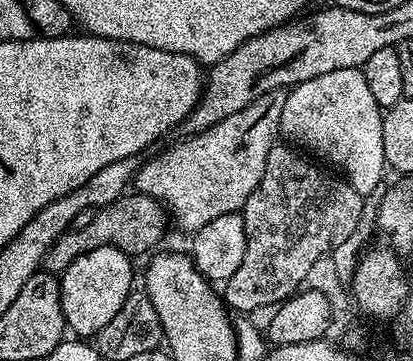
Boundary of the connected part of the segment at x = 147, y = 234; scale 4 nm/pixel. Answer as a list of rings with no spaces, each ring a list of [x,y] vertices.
[[[125,193],[124,197],[114,200],[108,206],[99,207],[94,220],[87,228],[70,229],[58,236],[58,240],[54,240],[54,244],[50,244],[46,252],[43,269],[47,273],[59,276],[66,268],[70,268],[70,264],[74,264],[74,260],[78,260],[78,256],[86,256],[86,252],[94,252],[94,248],[103,246],[113,246],[129,256],[144,253],[147,255],[159,247],[156,245],[164,234],[164,218],[166,222],[164,207],[155,202],[149,194]]]

